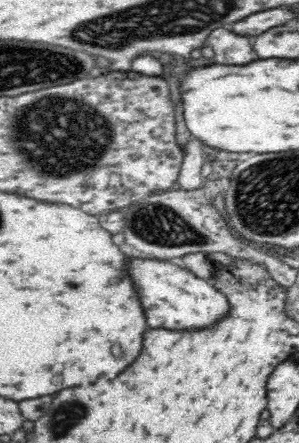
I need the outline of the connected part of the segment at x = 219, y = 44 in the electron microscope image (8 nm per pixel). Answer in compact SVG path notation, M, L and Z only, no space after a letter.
M214 29L208 37L208 43L214 51L214 63L224 65L246 65L256 61L258 55L250 45L248 37L240 37L228 29Z

